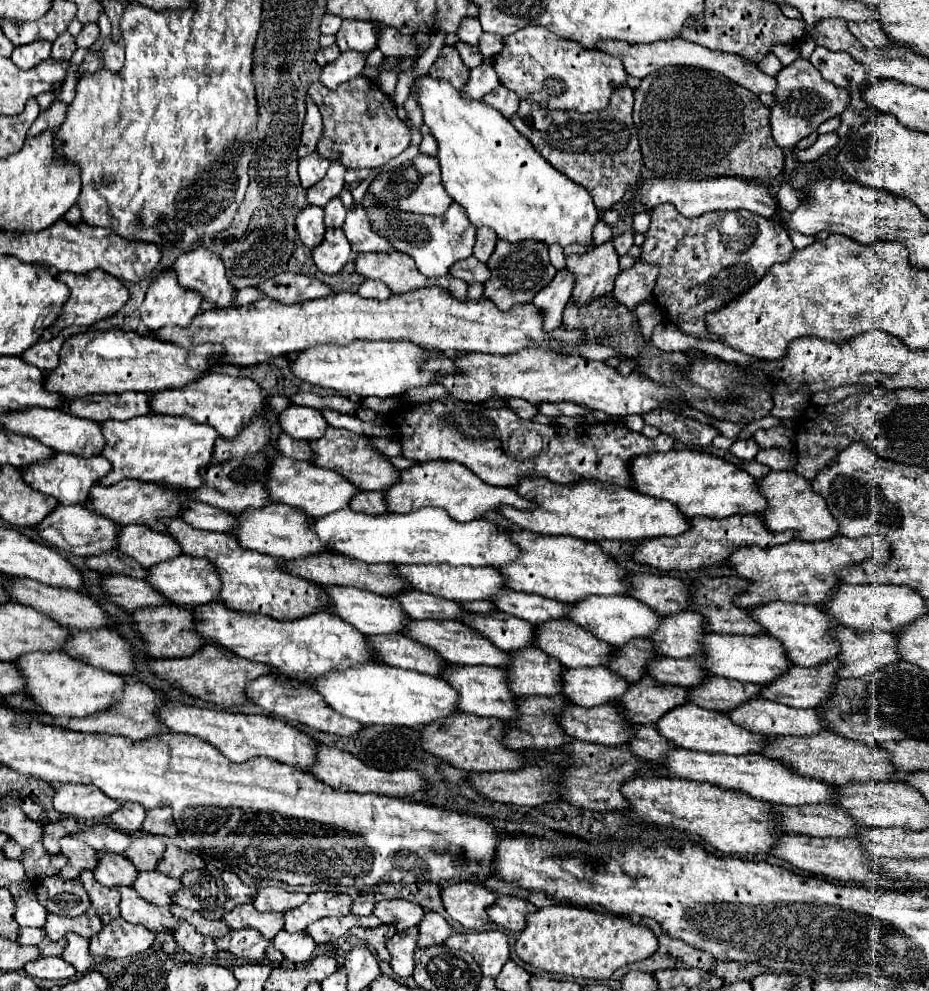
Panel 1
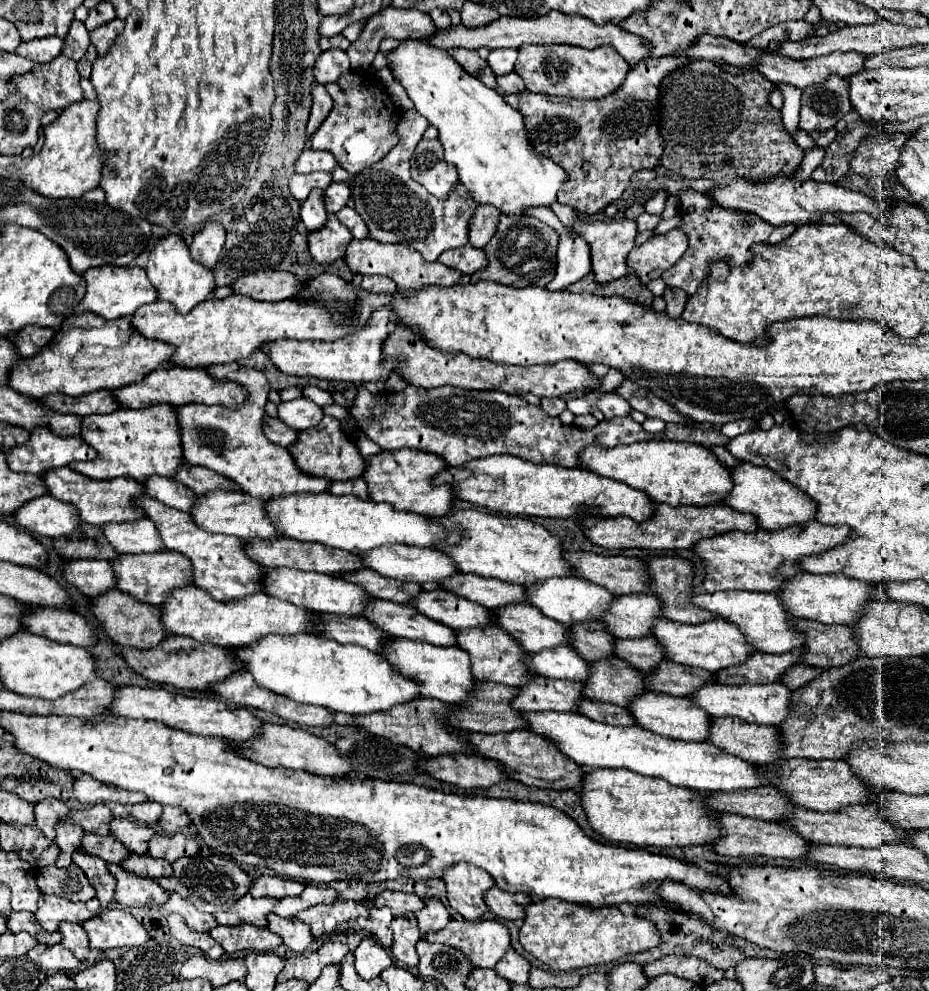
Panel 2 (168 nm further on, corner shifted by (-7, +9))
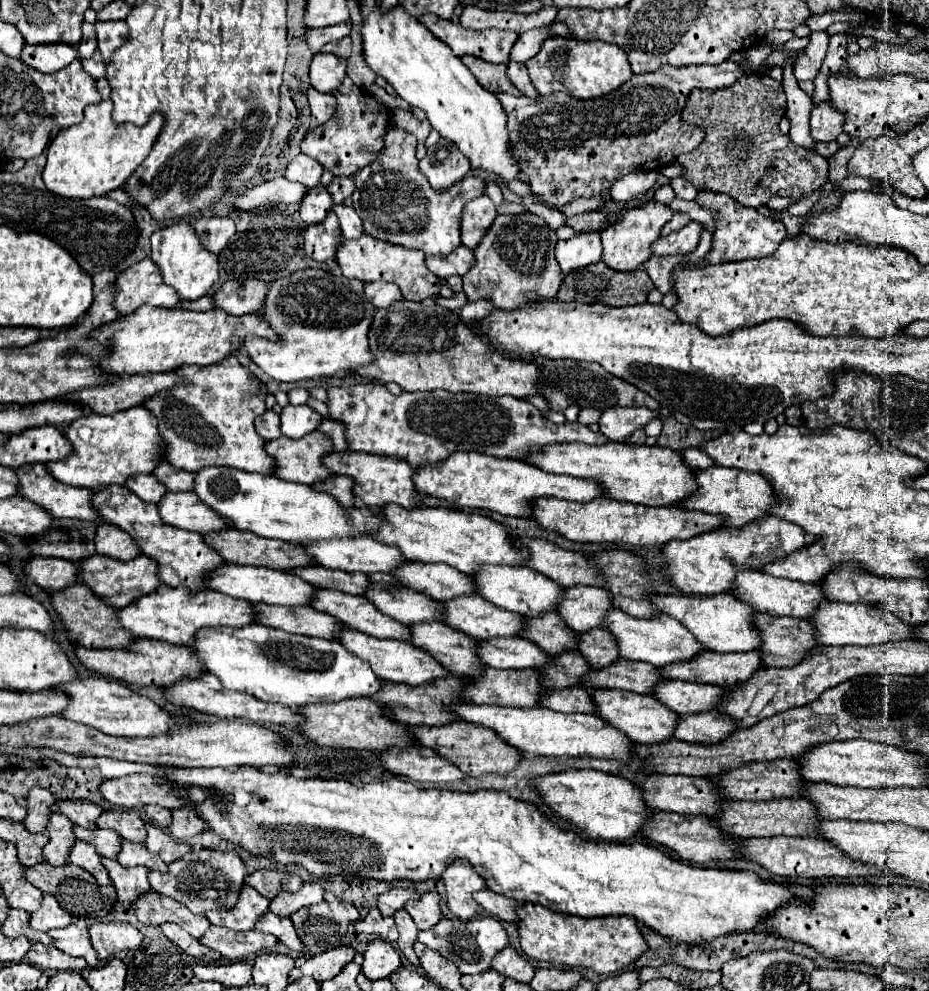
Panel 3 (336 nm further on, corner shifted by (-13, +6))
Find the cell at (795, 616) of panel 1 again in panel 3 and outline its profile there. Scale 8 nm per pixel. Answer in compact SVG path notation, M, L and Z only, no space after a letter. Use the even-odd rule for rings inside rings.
M652 594L650 602L656 610L662 614L668 614L682 622L694 634L698 644L706 650L712 652L748 652L756 650L760 646L758 630L754 628L750 614L754 610L748 604L742 604L736 600L732 594L714 594L714 596L662 596L662 594Z

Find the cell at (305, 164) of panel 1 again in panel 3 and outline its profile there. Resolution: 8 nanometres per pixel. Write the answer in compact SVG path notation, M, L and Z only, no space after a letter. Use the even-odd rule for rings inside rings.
M298 154L288 164L288 168L284 172L284 178L290 180L290 182L300 182L306 188L314 188L320 182L322 172L324 172L324 168L314 158L310 158L306 154Z

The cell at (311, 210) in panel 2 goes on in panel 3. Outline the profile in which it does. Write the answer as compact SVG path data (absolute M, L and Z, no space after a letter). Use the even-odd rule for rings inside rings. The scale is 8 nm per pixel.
M318 184L316 188L308 190L306 196L300 202L300 216L306 224L318 224L326 218L328 210L332 208L332 198L328 194L328 190Z

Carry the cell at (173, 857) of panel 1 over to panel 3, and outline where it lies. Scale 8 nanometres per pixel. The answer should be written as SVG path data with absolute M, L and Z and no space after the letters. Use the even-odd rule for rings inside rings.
M146 822L146 844L148 844L148 850L158 854L166 864L182 858L186 852L190 852L190 846L186 842L178 842L174 840L172 836L168 836L164 830L160 830L158 826Z

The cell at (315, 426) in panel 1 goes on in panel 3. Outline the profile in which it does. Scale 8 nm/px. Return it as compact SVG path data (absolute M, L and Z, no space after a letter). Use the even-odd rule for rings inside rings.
M306 404L302 406L284 406L280 414L280 432L286 438L302 438L316 430L322 422L322 416L308 408Z

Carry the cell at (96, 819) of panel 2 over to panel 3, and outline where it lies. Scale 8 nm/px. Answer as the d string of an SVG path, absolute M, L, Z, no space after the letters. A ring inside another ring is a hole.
M56 800L52 810L66 814L80 828L96 828L96 818L102 814L102 808L88 800Z

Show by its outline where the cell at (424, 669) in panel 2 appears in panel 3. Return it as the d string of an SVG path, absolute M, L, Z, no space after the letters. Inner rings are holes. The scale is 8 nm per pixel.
M342 628L336 640L342 642L342 646L346 646L346 650L350 650L350 654L364 658L364 662L368 662L370 668L374 668L374 674L378 674L384 680L418 686L418 684L426 684L432 678L448 676L446 668L442 664L438 664L428 652L414 648L412 644L402 642L402 640L380 640L380 638L362 634L362 632L352 630L352 628Z

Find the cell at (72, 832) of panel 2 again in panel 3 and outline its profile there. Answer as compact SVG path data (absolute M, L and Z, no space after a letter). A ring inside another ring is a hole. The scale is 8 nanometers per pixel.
M50 814L46 832L48 832L48 844L42 848L42 854L48 864L52 866L62 866L68 858L70 846L74 844L74 832L72 832L72 822L64 814Z

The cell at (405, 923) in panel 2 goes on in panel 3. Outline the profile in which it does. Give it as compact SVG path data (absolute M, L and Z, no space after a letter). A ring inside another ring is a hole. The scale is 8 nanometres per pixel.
M398 910L394 914L394 920L396 920L396 928L400 932L400 938L398 938L398 950L406 956L406 960L414 966L418 966L418 958L414 954L414 948L412 944L416 942L416 934L418 934L418 928L414 924L414 920L410 918L410 914L406 910Z

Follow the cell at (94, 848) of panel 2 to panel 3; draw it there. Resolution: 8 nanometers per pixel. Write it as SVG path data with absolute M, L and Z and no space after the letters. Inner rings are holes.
M74 826L74 836L78 840L94 844L94 848L100 856L116 858L118 852L120 852L120 840L122 838L114 830L102 830L102 828L86 830L86 828L80 828L80 826Z

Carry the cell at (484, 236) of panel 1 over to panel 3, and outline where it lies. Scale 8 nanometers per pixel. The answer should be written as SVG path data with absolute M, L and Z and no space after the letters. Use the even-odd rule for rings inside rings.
M480 196L466 202L462 210L462 222L460 222L462 244L472 250L486 234L486 230L492 226L496 216L498 216L496 206L488 196Z

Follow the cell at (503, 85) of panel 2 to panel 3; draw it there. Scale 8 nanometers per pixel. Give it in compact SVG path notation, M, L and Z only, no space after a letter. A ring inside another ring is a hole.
M508 64L508 76L512 80L514 86L518 86L518 90L522 90L524 96L530 96L530 98L538 98L538 90L534 90L534 84L530 82L530 76L528 76L528 70L526 70L526 64Z

